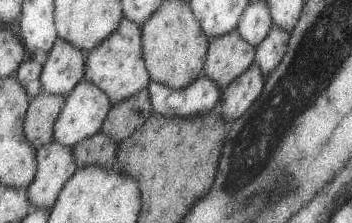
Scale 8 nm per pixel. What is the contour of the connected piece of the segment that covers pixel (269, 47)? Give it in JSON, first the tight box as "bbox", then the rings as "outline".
{"bbox":[255,24,291,76],"outline":[[[274,24],[268,36],[255,47],[255,61],[265,76],[282,60],[289,45],[291,32]]]}

